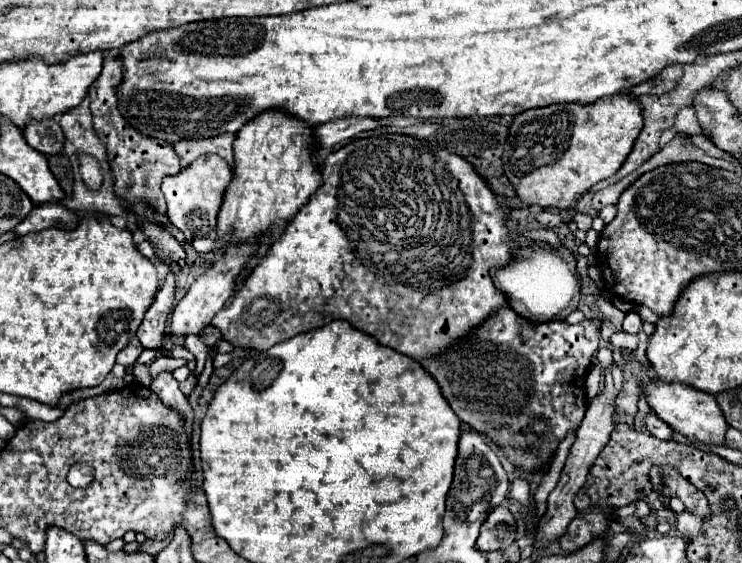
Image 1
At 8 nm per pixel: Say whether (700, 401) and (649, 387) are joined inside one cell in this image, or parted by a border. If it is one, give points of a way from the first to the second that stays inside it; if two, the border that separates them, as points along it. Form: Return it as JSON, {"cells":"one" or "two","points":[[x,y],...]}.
{"cells":"one","points":[[679,405]]}

